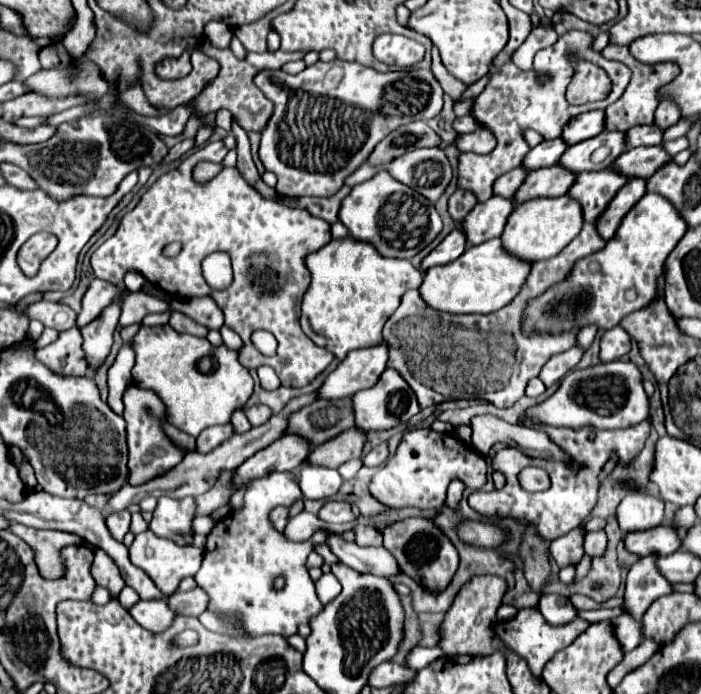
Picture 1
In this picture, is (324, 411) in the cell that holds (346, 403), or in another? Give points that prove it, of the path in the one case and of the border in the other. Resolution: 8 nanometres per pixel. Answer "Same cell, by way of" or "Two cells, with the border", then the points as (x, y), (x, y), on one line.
Same cell, by way of (337, 412)

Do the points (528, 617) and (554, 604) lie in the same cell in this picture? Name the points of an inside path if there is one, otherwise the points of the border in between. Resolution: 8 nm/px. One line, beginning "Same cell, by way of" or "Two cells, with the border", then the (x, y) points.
Two cells, with the border (537, 606), (539, 613), (542, 613), (546, 622), (549, 622), (552, 626), (564, 626), (564, 624), (572, 622), (572, 620), (579, 617)

